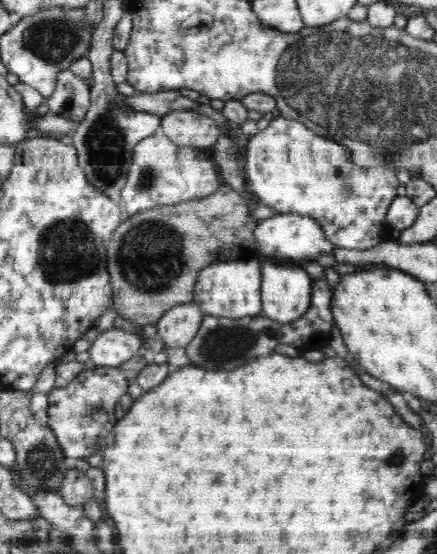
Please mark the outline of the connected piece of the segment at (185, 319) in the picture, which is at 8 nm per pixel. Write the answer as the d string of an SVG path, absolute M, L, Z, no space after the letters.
M193 302L173 306L156 322L158 335L169 348L185 348L197 334L205 315Z

